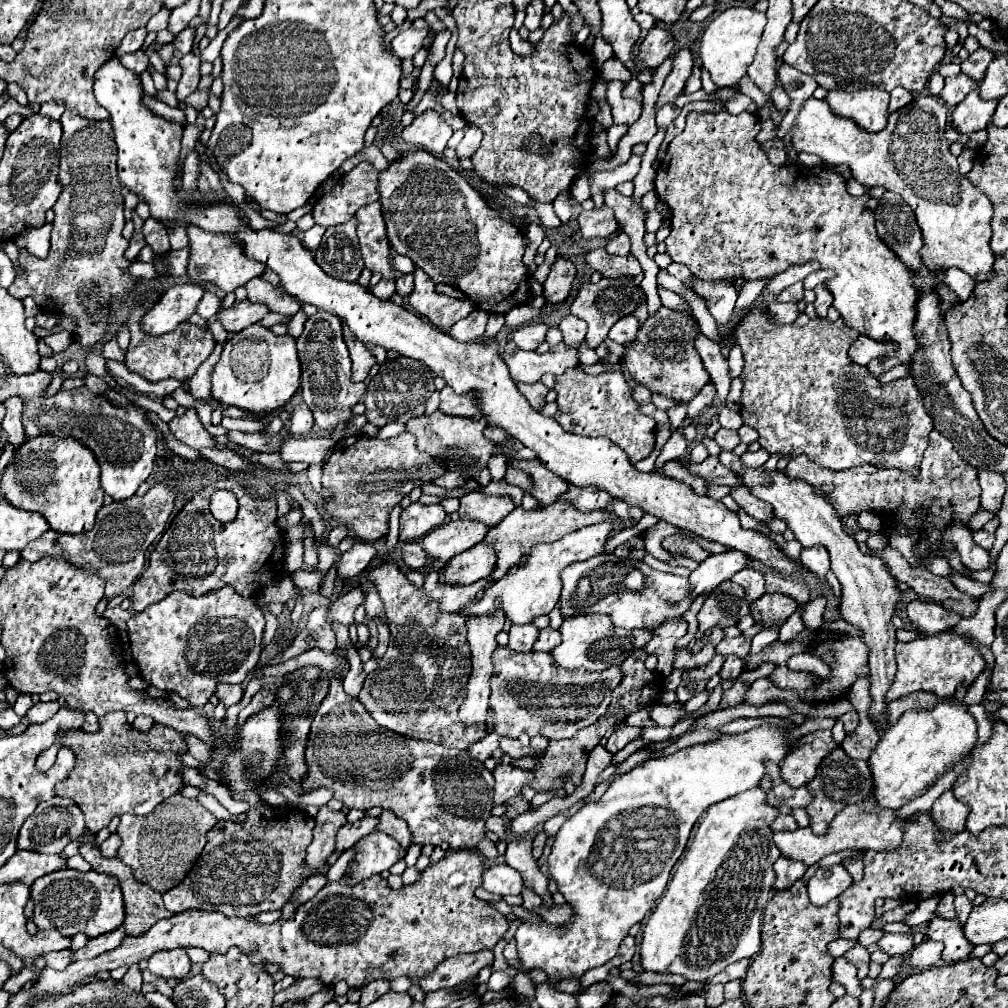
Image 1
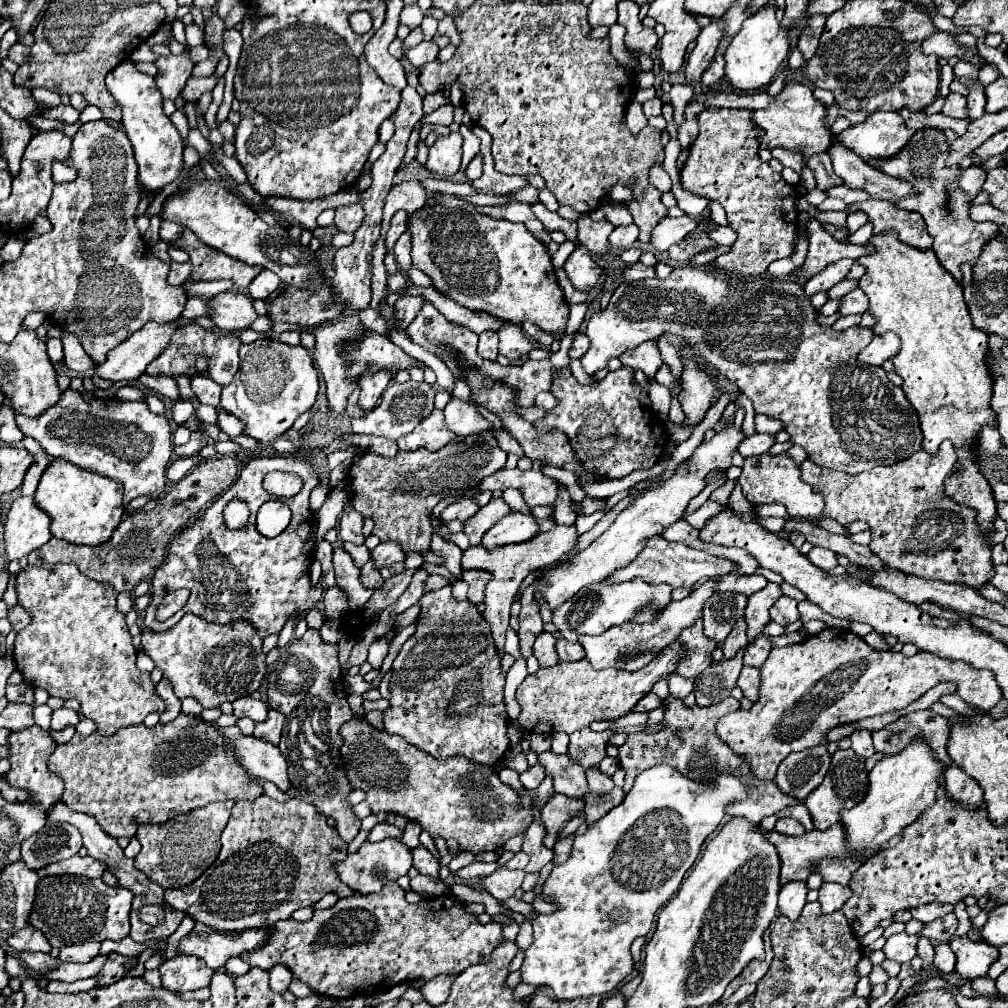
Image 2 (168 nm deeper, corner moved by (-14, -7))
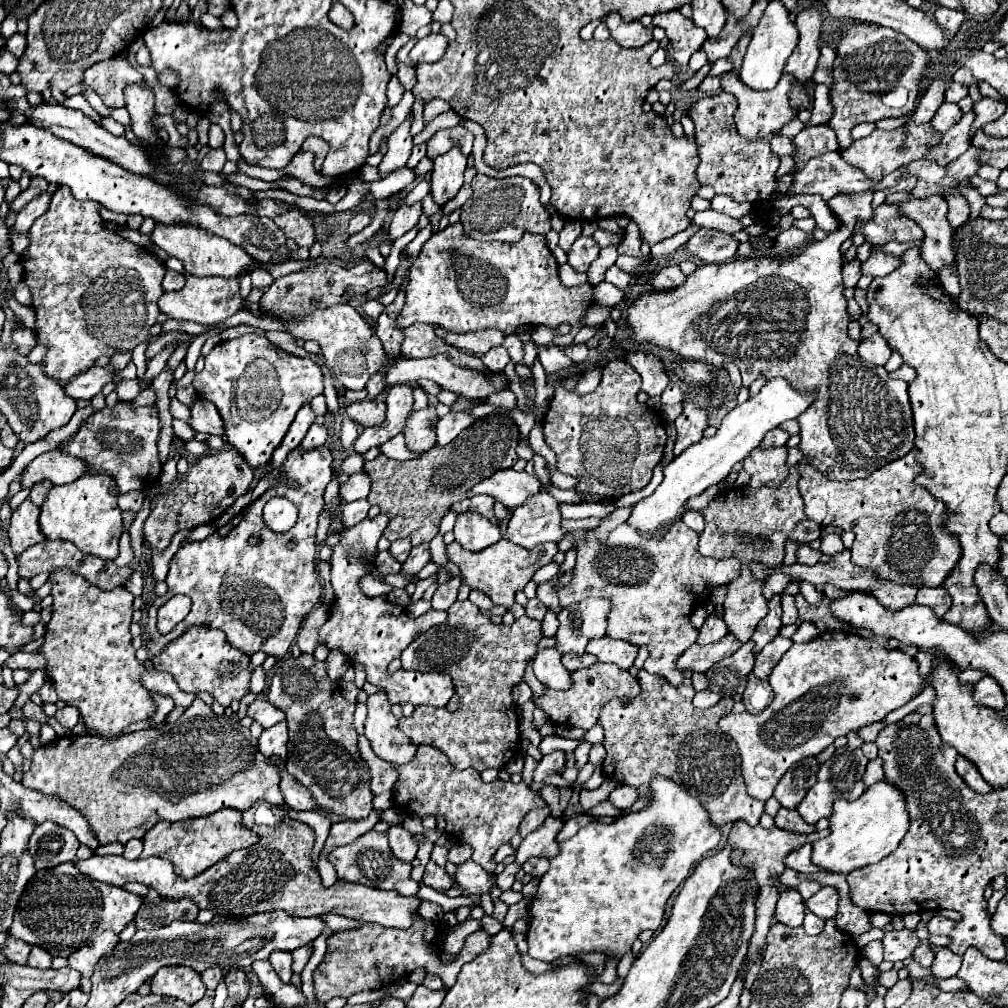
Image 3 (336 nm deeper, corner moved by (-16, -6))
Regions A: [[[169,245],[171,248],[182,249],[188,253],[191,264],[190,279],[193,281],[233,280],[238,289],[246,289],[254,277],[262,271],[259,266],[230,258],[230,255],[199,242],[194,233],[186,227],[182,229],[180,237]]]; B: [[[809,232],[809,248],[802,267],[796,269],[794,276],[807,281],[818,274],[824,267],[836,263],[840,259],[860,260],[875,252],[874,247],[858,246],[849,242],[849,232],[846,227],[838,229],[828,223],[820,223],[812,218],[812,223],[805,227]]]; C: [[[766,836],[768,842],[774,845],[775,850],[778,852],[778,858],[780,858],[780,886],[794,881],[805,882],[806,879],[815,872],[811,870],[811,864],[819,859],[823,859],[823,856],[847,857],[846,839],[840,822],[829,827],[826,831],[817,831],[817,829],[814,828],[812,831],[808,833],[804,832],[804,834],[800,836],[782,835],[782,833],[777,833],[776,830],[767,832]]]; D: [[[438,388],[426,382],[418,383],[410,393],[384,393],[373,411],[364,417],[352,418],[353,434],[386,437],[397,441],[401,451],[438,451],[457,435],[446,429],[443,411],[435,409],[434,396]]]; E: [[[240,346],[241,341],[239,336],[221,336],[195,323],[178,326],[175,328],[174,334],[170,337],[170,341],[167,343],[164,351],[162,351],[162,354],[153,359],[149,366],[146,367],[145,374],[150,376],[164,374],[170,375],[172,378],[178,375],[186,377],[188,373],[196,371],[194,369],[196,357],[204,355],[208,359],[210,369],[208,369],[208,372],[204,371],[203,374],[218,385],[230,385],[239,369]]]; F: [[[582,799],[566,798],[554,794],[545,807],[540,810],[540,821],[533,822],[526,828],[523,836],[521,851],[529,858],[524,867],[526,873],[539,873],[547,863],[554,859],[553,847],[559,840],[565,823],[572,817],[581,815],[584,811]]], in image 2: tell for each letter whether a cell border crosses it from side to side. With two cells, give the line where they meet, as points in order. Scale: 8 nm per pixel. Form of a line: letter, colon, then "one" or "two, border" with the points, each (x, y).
A: one
B: two, border (823, 225), (822, 227), (838, 241), (848, 243)
C: one
D: two, border (434, 409), (409, 432), (396, 440)
E: one
F: two, border (541, 821), (545, 830), (542, 842), (552, 850)

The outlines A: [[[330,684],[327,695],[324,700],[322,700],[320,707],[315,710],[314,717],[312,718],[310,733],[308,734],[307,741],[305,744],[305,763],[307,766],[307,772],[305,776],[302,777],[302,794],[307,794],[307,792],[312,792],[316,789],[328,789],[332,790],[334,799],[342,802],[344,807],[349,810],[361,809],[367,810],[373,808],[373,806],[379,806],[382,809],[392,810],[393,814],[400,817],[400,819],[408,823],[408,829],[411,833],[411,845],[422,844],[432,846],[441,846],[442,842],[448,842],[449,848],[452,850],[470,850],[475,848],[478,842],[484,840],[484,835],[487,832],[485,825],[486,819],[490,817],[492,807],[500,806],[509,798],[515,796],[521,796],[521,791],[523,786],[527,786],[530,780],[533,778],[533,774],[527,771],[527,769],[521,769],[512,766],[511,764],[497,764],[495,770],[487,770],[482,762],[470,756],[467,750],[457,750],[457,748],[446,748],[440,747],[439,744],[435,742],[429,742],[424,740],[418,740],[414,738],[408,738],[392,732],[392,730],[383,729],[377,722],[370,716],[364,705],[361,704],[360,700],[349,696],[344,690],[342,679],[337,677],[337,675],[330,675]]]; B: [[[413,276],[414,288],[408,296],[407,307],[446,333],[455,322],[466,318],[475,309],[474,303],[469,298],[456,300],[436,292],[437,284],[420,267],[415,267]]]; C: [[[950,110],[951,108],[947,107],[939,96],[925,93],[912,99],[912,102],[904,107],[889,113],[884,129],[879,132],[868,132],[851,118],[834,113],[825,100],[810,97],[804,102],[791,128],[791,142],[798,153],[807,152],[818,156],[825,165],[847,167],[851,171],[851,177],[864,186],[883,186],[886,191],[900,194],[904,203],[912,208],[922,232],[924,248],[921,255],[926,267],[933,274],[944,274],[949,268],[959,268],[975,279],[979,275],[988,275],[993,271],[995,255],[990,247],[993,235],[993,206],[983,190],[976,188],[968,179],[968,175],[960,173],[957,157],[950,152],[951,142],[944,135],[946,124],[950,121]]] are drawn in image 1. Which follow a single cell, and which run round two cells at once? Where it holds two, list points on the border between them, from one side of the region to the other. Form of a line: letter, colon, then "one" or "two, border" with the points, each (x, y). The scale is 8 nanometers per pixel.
A: two, border (492, 771), (492, 789), (493, 806)
B: one
C: one

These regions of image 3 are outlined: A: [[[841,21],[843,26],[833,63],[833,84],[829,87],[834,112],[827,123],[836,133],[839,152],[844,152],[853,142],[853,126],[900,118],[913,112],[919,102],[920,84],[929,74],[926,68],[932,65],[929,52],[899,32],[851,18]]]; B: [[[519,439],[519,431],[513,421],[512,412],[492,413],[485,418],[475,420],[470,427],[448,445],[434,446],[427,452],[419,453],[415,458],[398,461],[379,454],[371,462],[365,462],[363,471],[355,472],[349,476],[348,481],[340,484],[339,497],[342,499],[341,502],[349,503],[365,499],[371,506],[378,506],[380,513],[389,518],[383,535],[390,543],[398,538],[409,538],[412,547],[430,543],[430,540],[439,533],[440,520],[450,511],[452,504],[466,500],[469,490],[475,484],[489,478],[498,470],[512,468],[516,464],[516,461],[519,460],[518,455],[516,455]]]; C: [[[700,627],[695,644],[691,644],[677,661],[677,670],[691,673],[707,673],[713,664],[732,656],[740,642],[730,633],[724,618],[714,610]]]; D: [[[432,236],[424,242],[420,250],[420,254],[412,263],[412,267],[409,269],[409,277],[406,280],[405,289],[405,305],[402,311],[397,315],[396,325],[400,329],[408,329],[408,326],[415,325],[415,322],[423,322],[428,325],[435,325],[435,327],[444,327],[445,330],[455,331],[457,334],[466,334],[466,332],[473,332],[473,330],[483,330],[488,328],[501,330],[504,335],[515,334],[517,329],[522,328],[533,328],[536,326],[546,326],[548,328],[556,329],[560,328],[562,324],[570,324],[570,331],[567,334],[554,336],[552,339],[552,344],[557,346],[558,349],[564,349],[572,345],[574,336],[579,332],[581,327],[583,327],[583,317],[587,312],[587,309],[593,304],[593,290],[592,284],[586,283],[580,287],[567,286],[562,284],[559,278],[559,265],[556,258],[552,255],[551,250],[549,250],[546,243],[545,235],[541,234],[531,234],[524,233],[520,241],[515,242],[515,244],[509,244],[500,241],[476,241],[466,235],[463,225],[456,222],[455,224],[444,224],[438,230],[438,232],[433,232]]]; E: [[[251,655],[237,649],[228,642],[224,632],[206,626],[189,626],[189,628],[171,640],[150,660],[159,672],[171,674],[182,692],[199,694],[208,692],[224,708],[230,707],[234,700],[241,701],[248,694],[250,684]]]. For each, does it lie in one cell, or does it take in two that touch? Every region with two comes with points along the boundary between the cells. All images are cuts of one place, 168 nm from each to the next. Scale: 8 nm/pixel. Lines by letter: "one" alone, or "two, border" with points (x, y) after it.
A: one
B: two, border (362, 471), (370, 480), (369, 491), (365, 499)
C: two, border (729, 633), (711, 643), (696, 643)
D: one
E: one

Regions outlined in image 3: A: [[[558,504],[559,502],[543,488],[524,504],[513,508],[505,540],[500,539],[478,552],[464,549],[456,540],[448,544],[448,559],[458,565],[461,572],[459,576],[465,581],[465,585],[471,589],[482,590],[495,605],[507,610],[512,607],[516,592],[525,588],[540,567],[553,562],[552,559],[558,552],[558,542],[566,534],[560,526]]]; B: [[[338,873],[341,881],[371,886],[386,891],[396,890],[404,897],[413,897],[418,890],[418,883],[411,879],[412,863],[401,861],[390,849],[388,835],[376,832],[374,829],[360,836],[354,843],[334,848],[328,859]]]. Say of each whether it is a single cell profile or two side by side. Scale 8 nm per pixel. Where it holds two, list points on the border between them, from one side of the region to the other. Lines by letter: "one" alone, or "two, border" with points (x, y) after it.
A: two, border (505, 540), (525, 548), (534, 547), (545, 541), (557, 543)
B: one

